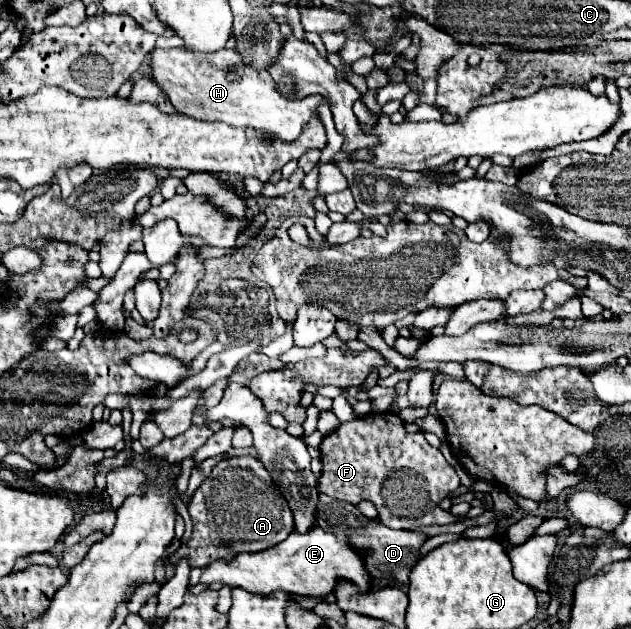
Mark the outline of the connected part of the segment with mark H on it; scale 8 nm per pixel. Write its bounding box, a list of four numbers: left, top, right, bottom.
[151,48,321,140]

